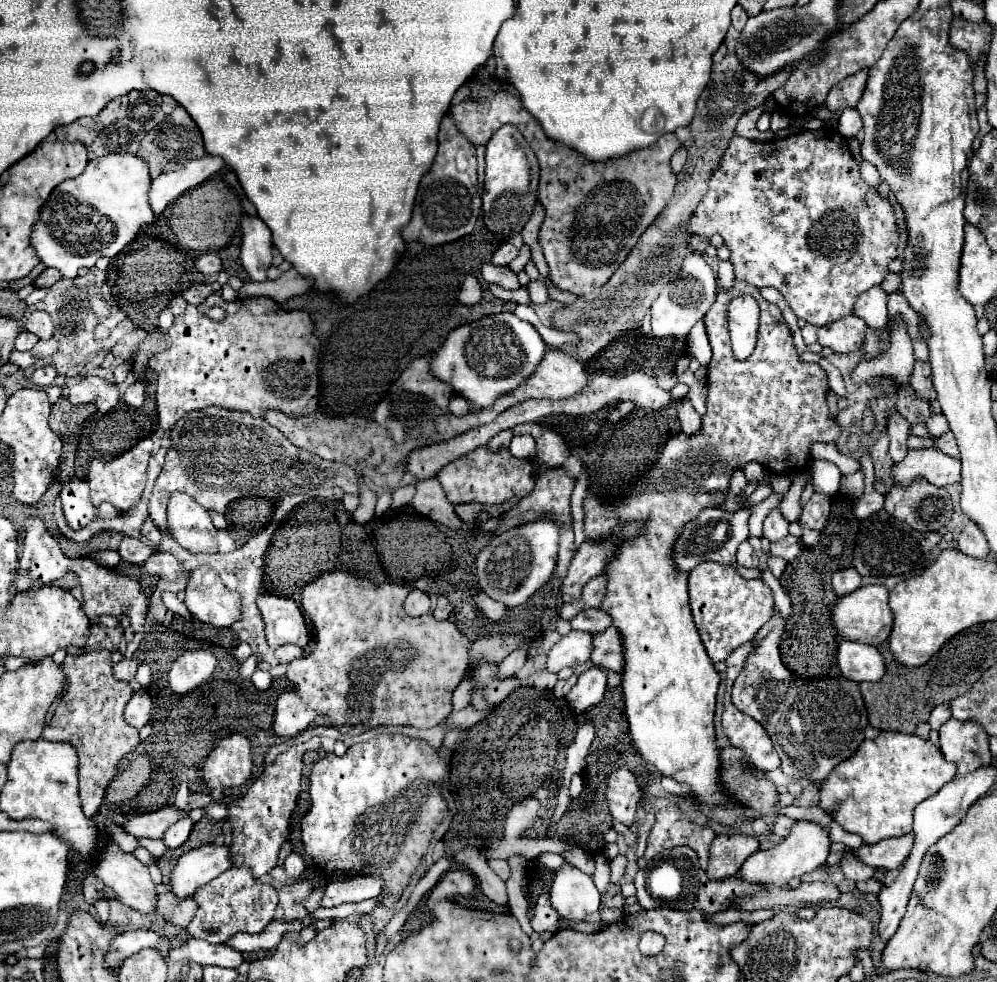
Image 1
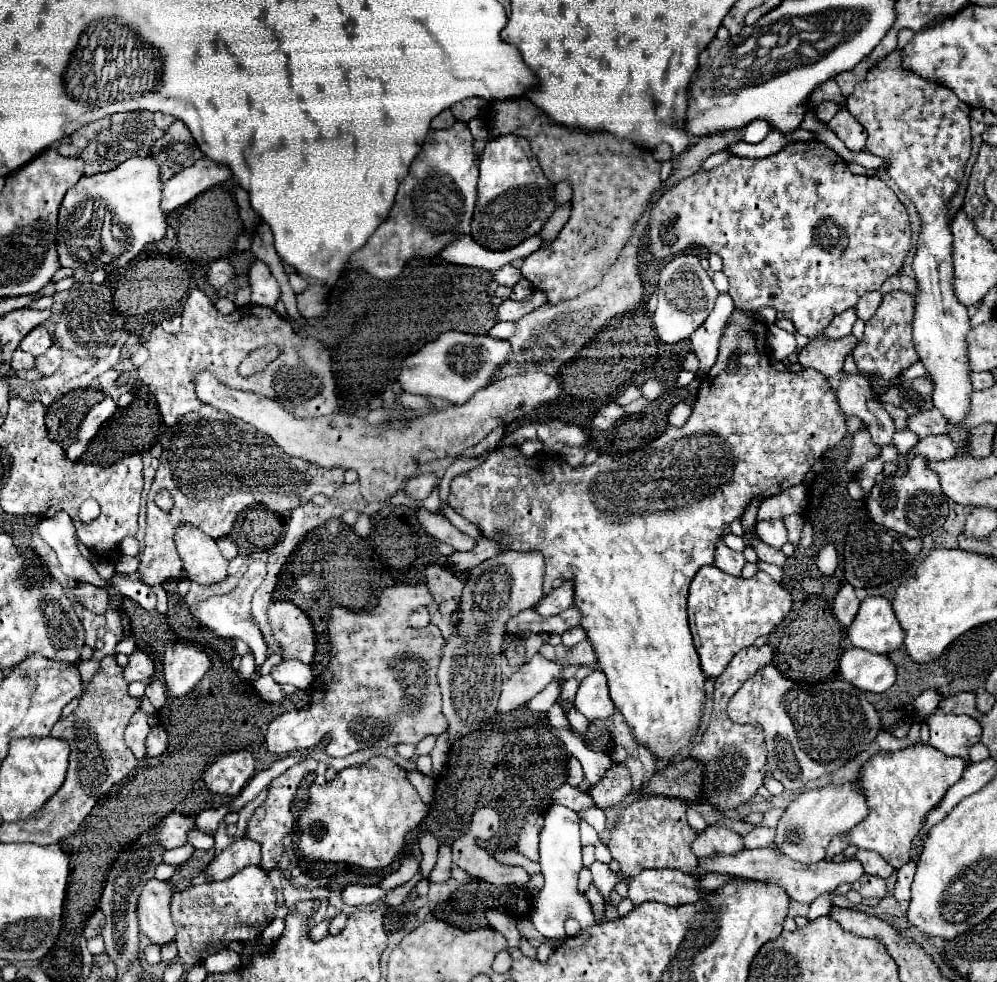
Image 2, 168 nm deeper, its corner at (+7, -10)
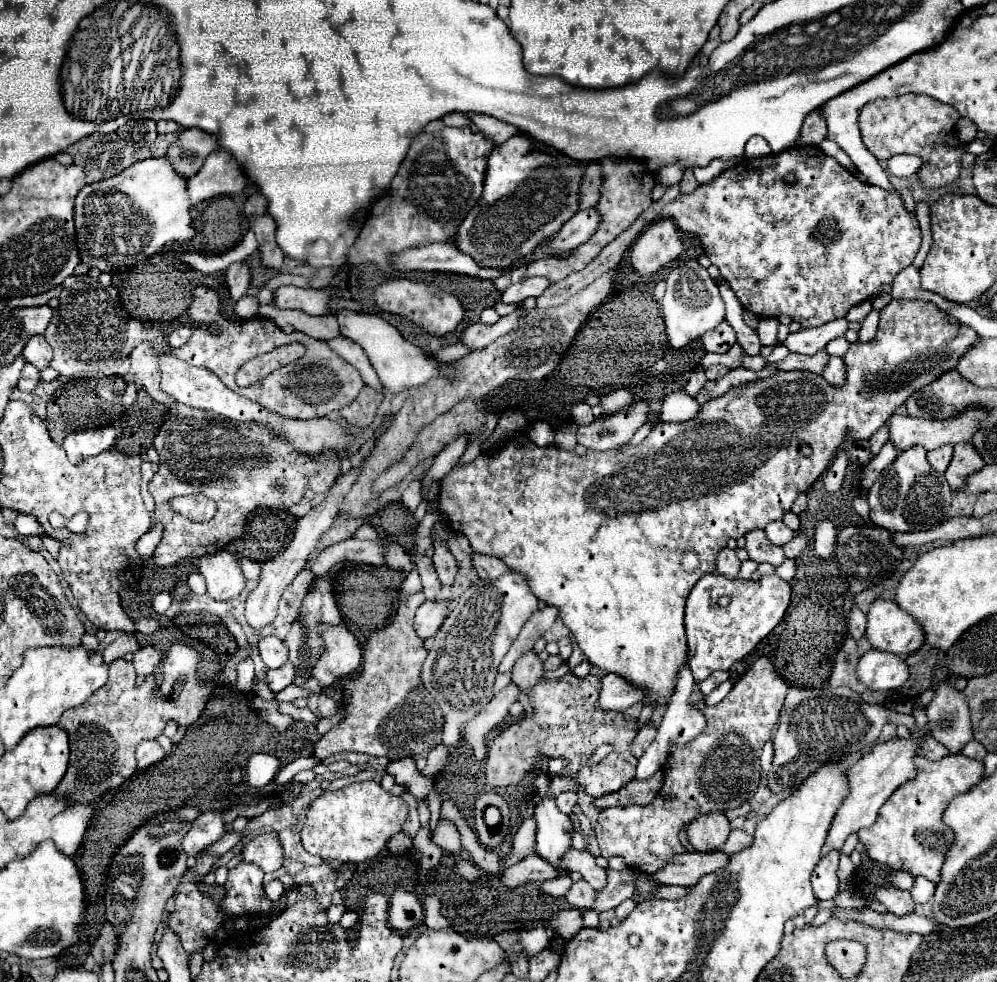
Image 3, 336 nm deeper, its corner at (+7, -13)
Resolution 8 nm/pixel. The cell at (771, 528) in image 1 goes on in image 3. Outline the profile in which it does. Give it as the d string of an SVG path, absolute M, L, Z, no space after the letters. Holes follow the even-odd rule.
M773 521L773 523L769 523L769 525L765 527L765 533L767 533L769 541L775 543L775 545L785 545L785 543L789 543L789 541L795 537L795 533L793 533L783 521Z

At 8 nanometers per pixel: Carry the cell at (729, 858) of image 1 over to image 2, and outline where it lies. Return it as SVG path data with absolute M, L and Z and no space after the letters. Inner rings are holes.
M707 826L695 840L695 844L691 846L695 856L701 858L709 858L709 856L717 856L717 854L739 854L741 850L745 850L743 838L729 830L729 828L719 828L719 826Z

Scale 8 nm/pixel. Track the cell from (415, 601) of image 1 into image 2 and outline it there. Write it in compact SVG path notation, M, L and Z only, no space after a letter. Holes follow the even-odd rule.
M417 608L415 612L411 612L409 622L411 622L413 628L423 628L423 626L427 626L427 624L429 624L429 612L427 612L427 608Z

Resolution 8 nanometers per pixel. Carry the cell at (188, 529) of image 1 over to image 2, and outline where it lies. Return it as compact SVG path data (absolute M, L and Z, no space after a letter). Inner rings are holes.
M179 524L175 530L175 546L189 580L203 586L225 580L227 560L211 536L191 524Z

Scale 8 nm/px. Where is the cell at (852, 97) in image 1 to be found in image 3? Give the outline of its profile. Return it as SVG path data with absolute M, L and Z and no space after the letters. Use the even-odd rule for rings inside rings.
M813 111L803 121L801 135L799 135L797 143L799 145L819 145L825 139L827 139L827 125L823 123L823 117L819 115L819 111Z

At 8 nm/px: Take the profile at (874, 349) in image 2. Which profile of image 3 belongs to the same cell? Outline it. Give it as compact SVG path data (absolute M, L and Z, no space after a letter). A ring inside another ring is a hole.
M911 299L911 301L891 301L885 309L881 309L881 321L877 335L867 343L855 343L847 349L843 361L847 367L847 377L843 387L835 387L827 383L821 375L813 375L809 371L789 371L789 373L775 373L767 379L757 379L739 385L735 391L713 399L705 403L699 413L683 423L657 423L653 425L651 433L645 437L643 443L635 447L623 447L623 449L609 449L601 453L587 451L585 455L577 455L575 451L565 451L559 447L537 447L527 433L515 433L497 453L493 455L479 455L467 465L457 465L441 479L441 491L439 491L439 511L449 521L451 529L457 533L463 533L471 549L475 553L493 555L501 559L509 569L521 573L525 581L529 583L531 593L545 601L545 605L553 605L559 611L561 621L569 627L573 637L577 639L577 645L587 655L591 665L623 675L629 683L635 683L637 687L647 687L647 701L665 705L669 697L675 691L675 671L679 671L679 663L687 663L687 637L685 637L685 625L683 625L683 609L685 599L691 593L693 585L707 573L715 573L715 559L723 547L727 547L727 541L731 537L743 537L745 533L753 529L765 529L767 523L783 519L783 515L791 509L795 499L801 493L807 493L811 485L817 481L817 477L827 469L831 459L835 457L837 449L845 441L847 433L851 431L855 439L869 439L879 427L885 425L885 421L895 413L895 409L905 403L915 391L921 387L933 383L933 379L941 377L943 373L957 367L959 359L979 343L979 335L975 329L961 325L953 319L947 319L933 303L923 299ZM693 551L699 557L699 567L691 573L687 573L681 565L683 553Z

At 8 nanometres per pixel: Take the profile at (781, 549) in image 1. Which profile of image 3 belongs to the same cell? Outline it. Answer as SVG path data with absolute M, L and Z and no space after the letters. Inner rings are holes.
M751 531L745 535L745 541L747 541L747 553L749 557L755 561L755 563L771 563L771 565L781 565L785 561L785 553L781 547L773 545L765 531Z

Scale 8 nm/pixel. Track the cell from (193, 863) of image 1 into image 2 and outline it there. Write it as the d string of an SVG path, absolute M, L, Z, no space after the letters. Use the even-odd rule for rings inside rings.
M235 840L229 848L225 848L223 852L219 852L205 868L203 874L211 880L211 882L221 882L231 878L233 874L237 874L239 870L243 870L245 866L251 864L259 864L261 862L261 854L259 854L259 844L251 842L251 840Z

